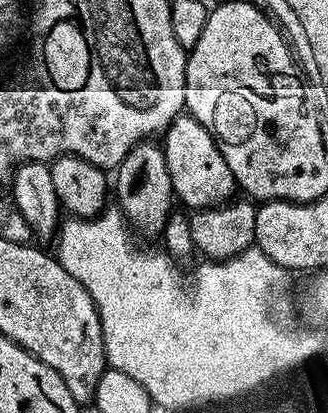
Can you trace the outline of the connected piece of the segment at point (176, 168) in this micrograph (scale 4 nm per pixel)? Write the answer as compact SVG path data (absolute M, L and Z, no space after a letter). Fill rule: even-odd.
M183 112L166 127L164 131L164 149L168 160L168 176L172 176L174 197L179 203L189 208L209 208L221 206L235 193L236 183L228 160L214 142L214 135L204 124L200 124L190 115Z

